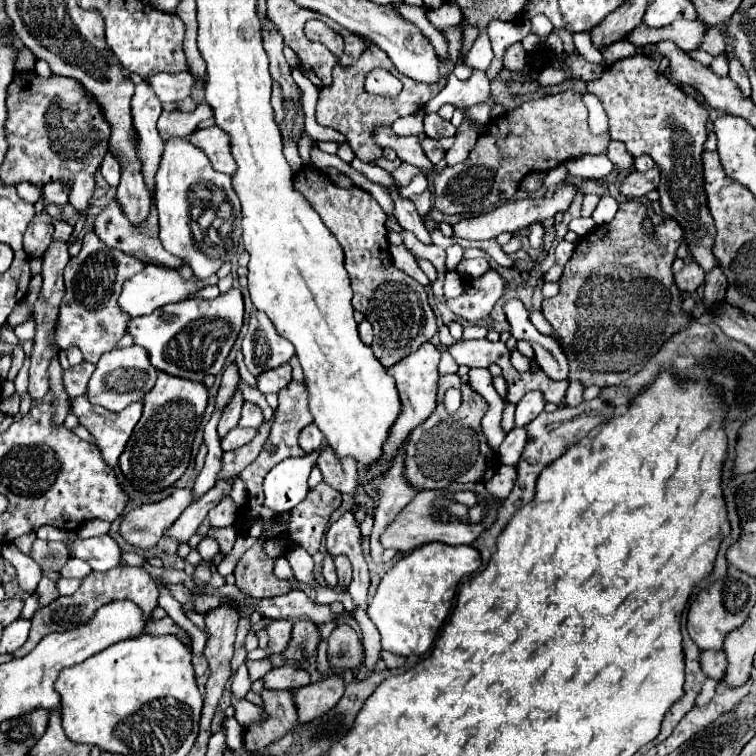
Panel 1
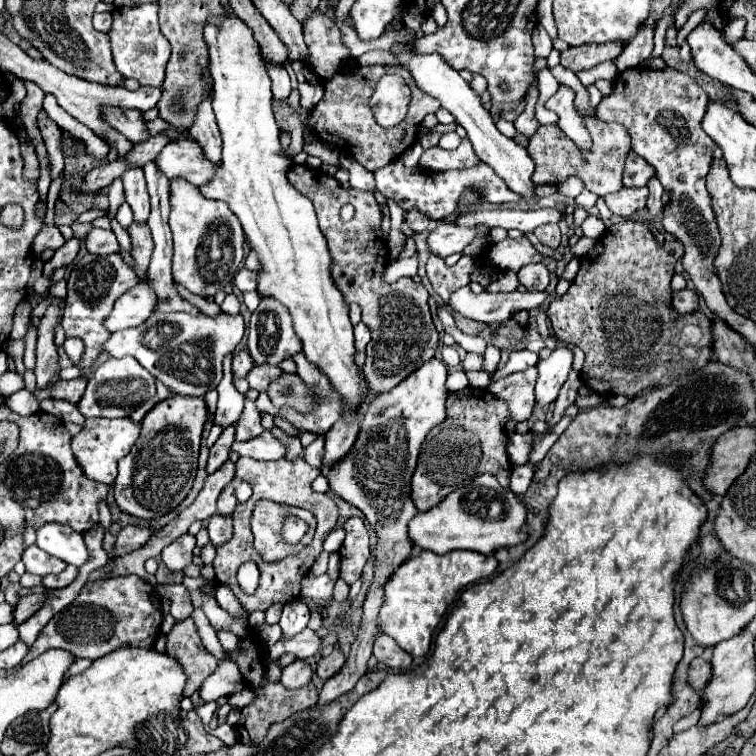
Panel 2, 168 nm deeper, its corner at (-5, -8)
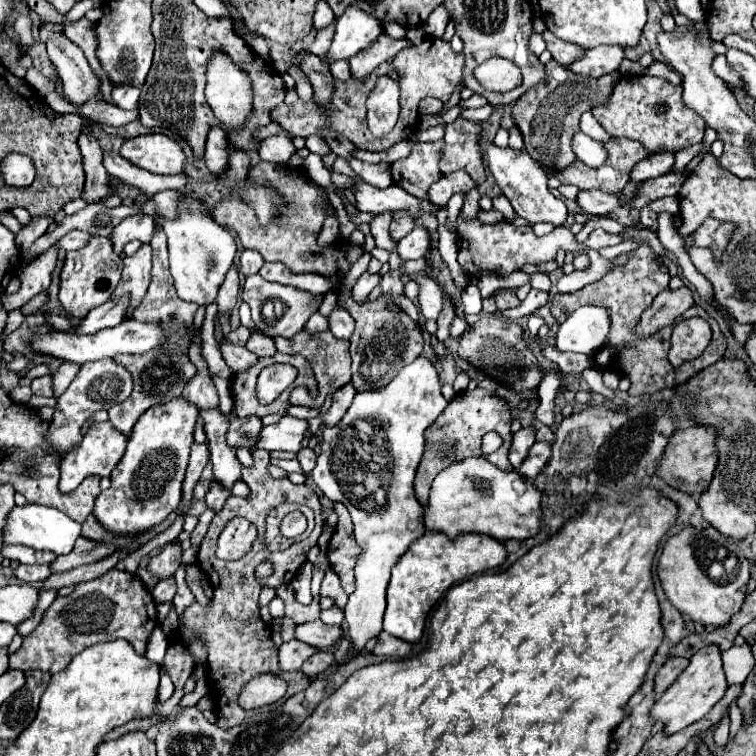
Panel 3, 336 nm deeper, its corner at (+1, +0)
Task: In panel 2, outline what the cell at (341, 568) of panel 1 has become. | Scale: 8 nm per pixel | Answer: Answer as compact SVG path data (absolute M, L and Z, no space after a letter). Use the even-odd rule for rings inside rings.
M351 517L343 523L345 541L339 549L341 555L341 579L347 585L353 585L363 571L363 565L371 557L369 549L369 531L361 517Z

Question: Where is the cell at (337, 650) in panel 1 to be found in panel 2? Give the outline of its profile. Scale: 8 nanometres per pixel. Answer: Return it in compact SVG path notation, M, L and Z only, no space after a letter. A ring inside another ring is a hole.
M335 649L331 655L321 657L319 663L317 663L317 675L319 675L319 679L325 681L325 679L333 677L343 667L343 663L345 663L345 655L343 655L341 649Z

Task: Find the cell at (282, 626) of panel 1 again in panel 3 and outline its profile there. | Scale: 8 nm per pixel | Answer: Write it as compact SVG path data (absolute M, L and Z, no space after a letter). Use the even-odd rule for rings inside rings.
M321 619L309 621L309 623L303 623L303 625L297 625L295 639L303 641L311 647L317 647L317 649L327 649L335 641L341 639L341 627L325 625Z

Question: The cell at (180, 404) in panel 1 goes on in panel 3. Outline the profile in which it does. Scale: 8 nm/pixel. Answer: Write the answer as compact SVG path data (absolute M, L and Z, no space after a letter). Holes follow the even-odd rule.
M183 397L155 405L139 417L129 435L125 455L111 473L111 487L95 501L93 515L109 531L137 533L151 529L179 507L197 417L199 407Z

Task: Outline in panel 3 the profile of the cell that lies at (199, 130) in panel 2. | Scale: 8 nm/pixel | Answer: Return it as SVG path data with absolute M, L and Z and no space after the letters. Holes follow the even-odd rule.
M211 127L205 143L205 165L211 173L221 173L227 163L227 145L225 145L225 133L219 127Z

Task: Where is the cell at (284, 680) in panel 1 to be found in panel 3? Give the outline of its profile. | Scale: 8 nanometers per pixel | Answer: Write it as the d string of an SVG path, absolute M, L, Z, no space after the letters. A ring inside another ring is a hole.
M291 639L289 643L283 643L279 647L279 667L283 671L299 671L303 667L303 663L315 653L317 649L313 649L311 645L305 645L297 639Z

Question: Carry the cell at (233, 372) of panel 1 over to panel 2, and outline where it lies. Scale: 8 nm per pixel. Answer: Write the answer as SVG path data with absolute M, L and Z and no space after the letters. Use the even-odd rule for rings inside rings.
M243 349L233 357L233 373L237 377L245 377L249 373L249 369L253 367L253 359L249 357L249 351Z

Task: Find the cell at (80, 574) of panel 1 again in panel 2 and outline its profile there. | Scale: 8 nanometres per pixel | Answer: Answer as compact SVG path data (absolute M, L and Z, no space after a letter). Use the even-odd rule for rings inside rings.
M67 565L67 569L61 571L61 573L57 573L57 575L45 575L43 581L41 581L41 585L43 585L45 589L63 589L63 587L67 587L75 577L77 577L77 567Z

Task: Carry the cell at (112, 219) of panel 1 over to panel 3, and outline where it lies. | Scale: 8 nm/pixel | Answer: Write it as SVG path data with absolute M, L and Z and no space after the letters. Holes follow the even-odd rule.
M73 229L69 231L63 239L57 241L57 247L59 249L65 249L65 251L73 251L73 249L83 249L89 241L91 241L93 235L85 233L85 231L79 231L79 229Z

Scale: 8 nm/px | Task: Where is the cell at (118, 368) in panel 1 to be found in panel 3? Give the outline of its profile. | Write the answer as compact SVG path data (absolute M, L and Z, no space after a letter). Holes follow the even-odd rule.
M101 359L91 361L81 367L73 383L67 387L67 391L57 399L57 407L51 419L51 433L47 441L51 447L63 457L67 449L73 449L73 445L79 443L81 437L81 425L99 409L111 409L115 403L123 403L133 391L133 375L127 373L123 365L119 365L115 359Z

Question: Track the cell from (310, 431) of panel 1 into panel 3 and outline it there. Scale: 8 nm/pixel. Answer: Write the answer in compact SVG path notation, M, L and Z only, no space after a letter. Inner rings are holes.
M303 447L303 449L297 453L297 459L299 459L301 467L303 467L303 473L309 473L309 471L315 467L315 459L317 459L317 455L315 455L313 449Z

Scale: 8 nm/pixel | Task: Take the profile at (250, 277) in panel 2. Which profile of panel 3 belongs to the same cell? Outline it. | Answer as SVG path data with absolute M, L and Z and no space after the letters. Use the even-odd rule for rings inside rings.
M245 249L245 251L241 253L241 257L239 257L239 265L237 265L239 275L243 275L243 277L255 275L255 273L261 269L261 265L263 265L263 263L265 263L265 261L263 261L263 257L259 257L259 253L257 253L257 251Z

